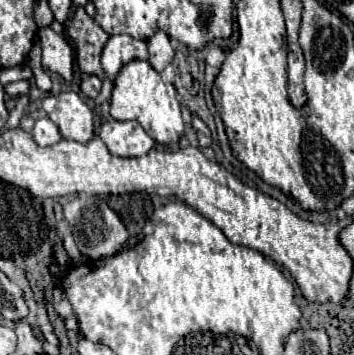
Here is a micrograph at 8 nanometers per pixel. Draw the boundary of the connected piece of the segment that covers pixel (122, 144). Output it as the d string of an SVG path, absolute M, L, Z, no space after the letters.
M104 122L98 136L106 148L120 158L144 156L156 144L138 122Z

